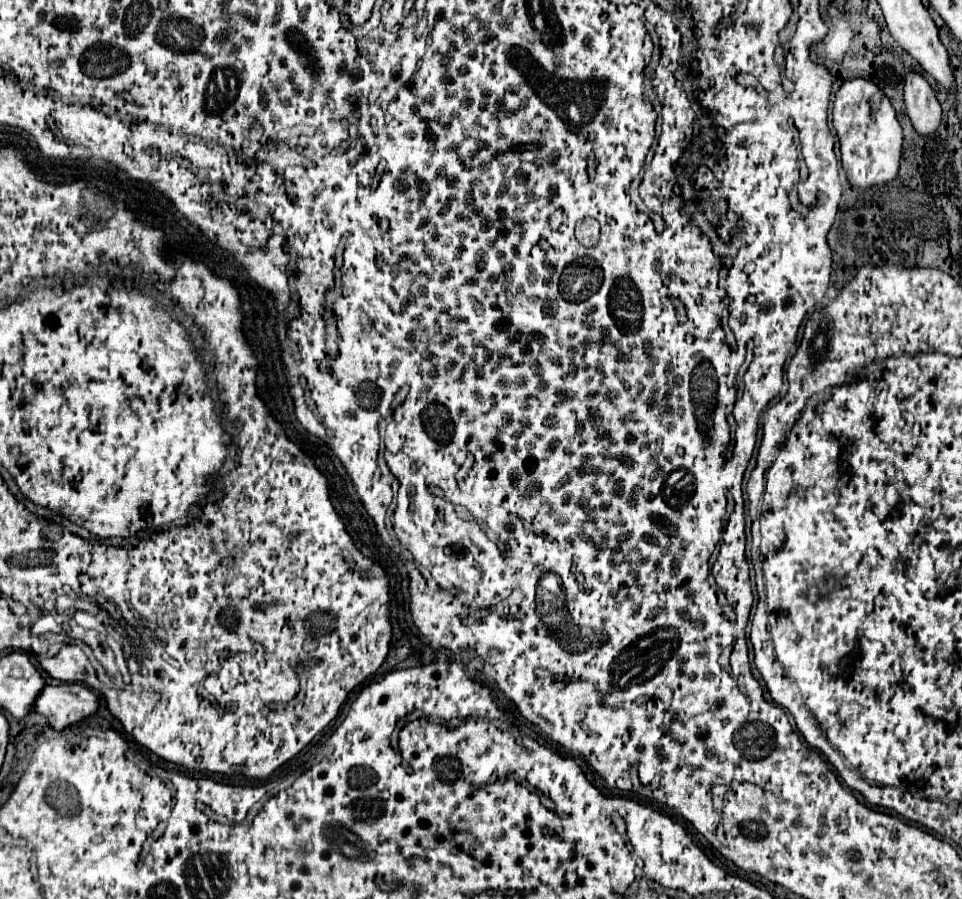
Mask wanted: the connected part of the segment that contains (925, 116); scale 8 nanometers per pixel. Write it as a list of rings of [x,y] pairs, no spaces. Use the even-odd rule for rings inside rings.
[[[914,72],[906,74],[904,102],[906,102],[906,114],[922,138],[932,136],[940,128],[942,108],[934,90],[924,80],[924,76]]]

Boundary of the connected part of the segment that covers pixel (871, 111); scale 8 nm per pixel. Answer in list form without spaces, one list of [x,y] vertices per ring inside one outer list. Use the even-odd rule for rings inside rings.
[[[864,78],[846,80],[836,92],[832,122],[840,140],[842,166],[852,186],[868,190],[874,186],[884,186],[898,176],[904,142],[902,126],[890,100],[880,92],[874,82]]]

